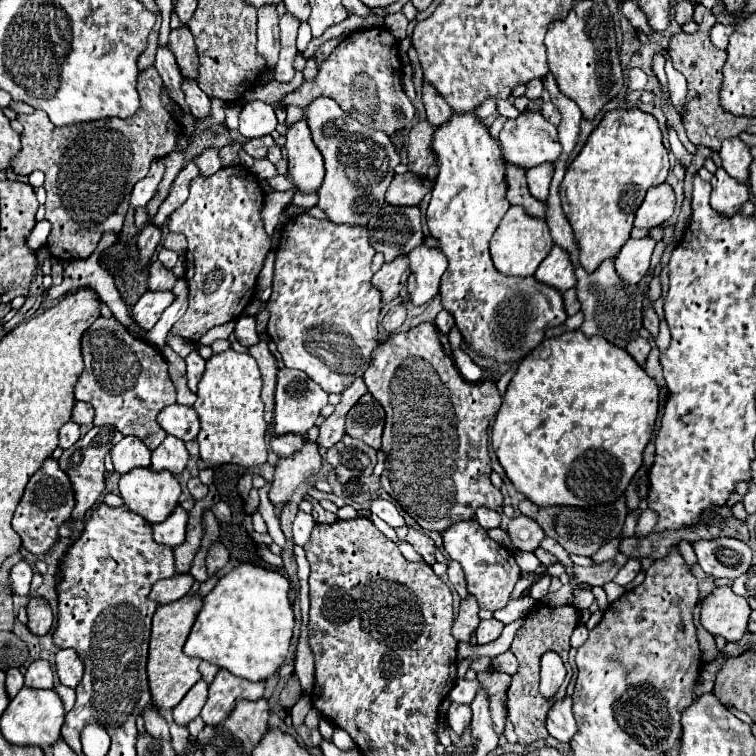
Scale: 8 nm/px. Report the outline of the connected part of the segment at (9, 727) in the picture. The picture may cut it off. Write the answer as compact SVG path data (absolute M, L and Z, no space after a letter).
M23 686L1 716L1 732L5 740L11 744L19 744L19 746L33 744L39 748L47 748L61 738L63 718L65 718L63 702L55 690L37 690Z

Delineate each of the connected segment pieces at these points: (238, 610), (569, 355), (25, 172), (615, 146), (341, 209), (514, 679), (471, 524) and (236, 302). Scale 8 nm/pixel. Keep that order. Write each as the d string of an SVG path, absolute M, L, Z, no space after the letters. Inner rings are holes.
M259 564L235 566L203 598L203 608L197 614L183 652L251 682L273 676L285 662L295 626L287 592L289 580L279 572Z
M579 330L565 332L563 336L543 340L517 366L517 372L507 386L507 392L503 396L503 404L497 412L495 424L491 428L491 448L497 454L497 460L503 466L507 478L513 482L515 490L525 494L525 498L529 498L537 506L579 506L579 508L587 508L587 506L597 506L597 504L611 504L613 500L617 500L617 496L625 494L631 478L635 476L635 472L639 470L639 466L643 462L643 450L645 450L645 446L651 438L653 424L655 424L655 418L657 418L657 406L659 406L657 396L659 396L659 388L657 388L655 380L651 376L647 376L647 372L629 356L629 352L625 352L623 348L617 348L615 344L609 344L603 336L589 336L587 338ZM541 346L545 346L549 350L547 358L541 358L541 350L543 350Z
M155 66L139 72L137 92L141 106L127 120L105 118L59 128L41 110L17 116L25 130L21 134L21 152L13 160L13 172L17 176L29 176L35 170L45 174L45 220L53 226L47 248L55 258L85 260L95 252L105 232L119 234L135 182L149 172L149 164L155 158L163 158L175 150L181 126L161 106L161 86L163 80Z
M615 108L603 116L581 154L569 164L561 182L561 202L577 238L579 264L587 272L595 272L601 262L617 256L631 236L635 212L647 190L665 182L669 156L661 138L657 120L647 112Z
M315 98L305 108L305 116L313 142L325 158L325 178L319 188L317 206L335 224L367 226L369 218L385 204L385 190L395 176L395 166L401 164L399 152L385 132L365 128L345 114L333 98Z
M539 602L533 610L529 610L529 614L525 616L525 622L515 632L515 638L513 638L509 650L515 654L519 668L511 676L511 686L507 688L507 720L511 720L513 728L517 732L517 744L521 744L521 746L527 746L537 740L545 740L549 736L549 732L545 728L545 718L547 718L551 704L557 700L557 696L553 696L553 698L541 696L541 692L539 692L539 660L545 652L553 650L567 664L567 654L571 648L569 638L577 624L579 624L579 610L575 606L571 606L571 604L549 606L549 604Z
M477 520L457 522L443 532L443 548L451 560L457 560L465 572L467 590L479 602L479 608L487 608L491 612L503 608L521 578L521 570L513 558L511 550L505 550L501 544L491 540L487 532L477 524Z
M245 166L221 168L209 178L197 176L191 182L187 202L167 220L169 232L183 232L189 244L185 258L189 308L169 332L171 336L199 342L209 328L235 320L253 300L257 276L271 246L261 220L264 200L259 180Z

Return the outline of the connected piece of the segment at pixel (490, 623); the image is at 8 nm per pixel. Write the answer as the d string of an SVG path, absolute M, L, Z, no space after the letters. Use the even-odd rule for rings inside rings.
M491 618L491 620L481 620L481 624L479 624L477 630L475 630L477 644L489 644L489 642L497 640L499 634L501 634L501 630L503 630L503 624L501 624L499 620L495 620L495 618Z

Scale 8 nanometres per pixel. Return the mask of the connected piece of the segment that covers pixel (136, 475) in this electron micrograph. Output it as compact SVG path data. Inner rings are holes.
M137 468L119 480L119 496L125 506L149 524L165 522L179 504L181 486L171 472Z

